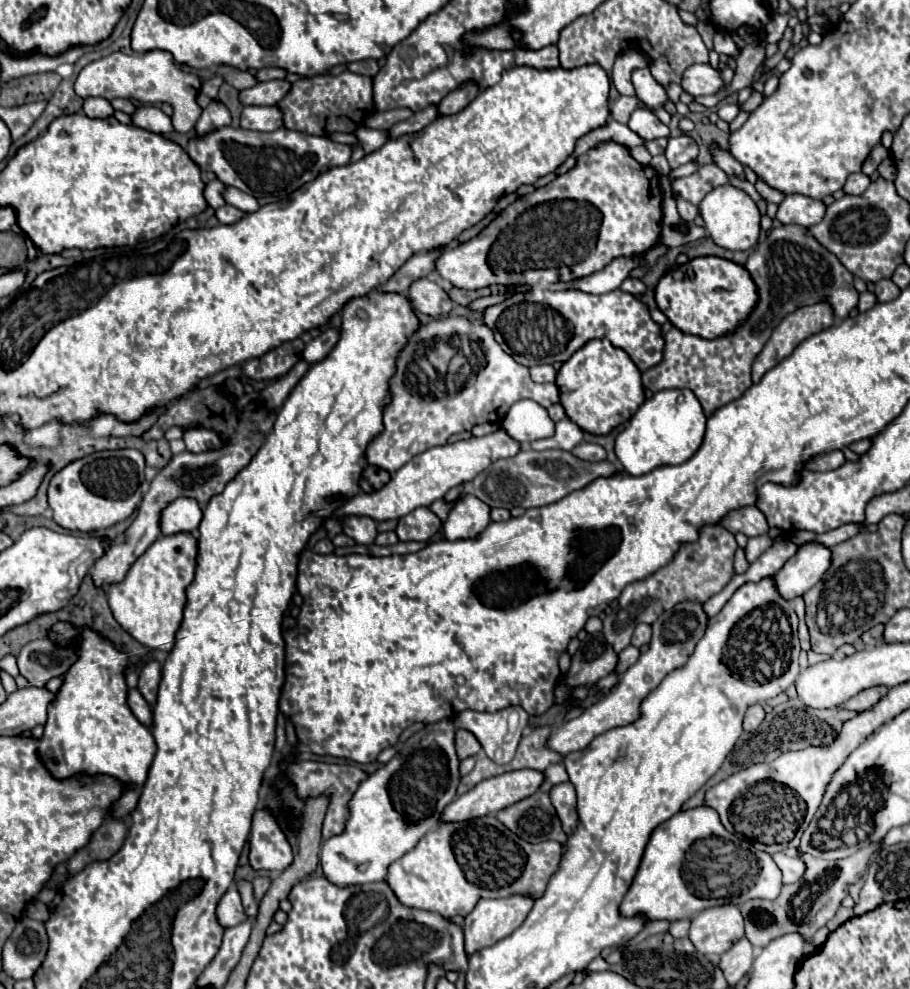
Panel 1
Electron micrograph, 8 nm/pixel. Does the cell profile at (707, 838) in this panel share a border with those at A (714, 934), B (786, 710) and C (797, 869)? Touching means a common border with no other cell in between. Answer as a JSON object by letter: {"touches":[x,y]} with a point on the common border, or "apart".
{"A":{"touches":[714,906]},"B":{"touches":[693,807]},"C":{"touches":[778,868]}}

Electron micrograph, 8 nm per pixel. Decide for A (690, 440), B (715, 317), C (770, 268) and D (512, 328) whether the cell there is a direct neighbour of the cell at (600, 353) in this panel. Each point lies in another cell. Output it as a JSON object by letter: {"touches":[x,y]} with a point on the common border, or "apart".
{"A":{"touches":[635,411]},"B":"apart","C":{"touches":[641,380]},"D":{"touches":[613,346]}}

